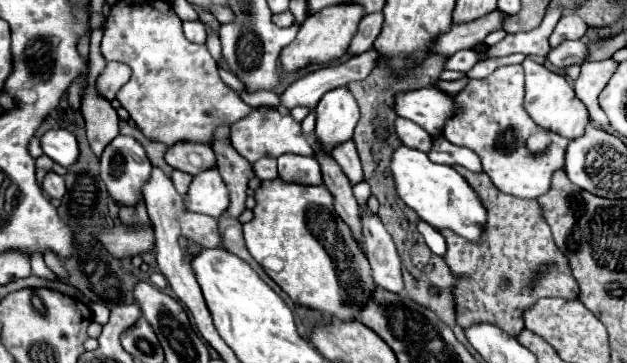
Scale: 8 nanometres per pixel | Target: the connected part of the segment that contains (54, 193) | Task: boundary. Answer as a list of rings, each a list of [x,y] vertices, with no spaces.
[[[48,171],[44,181],[42,181],[42,187],[44,191],[48,193],[48,197],[54,197],[54,199],[62,199],[66,189],[64,189],[64,179],[60,175],[56,175],[54,171]]]

